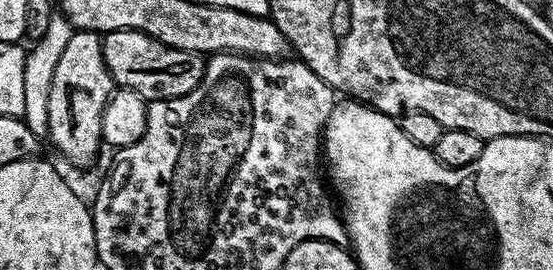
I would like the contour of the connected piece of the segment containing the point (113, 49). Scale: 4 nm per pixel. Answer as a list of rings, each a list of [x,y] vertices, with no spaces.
[[[114,30],[102,35],[102,39],[105,68],[109,68],[111,81],[116,87],[137,92],[148,100],[158,100],[180,98],[201,84],[204,55],[166,46],[140,30]]]

